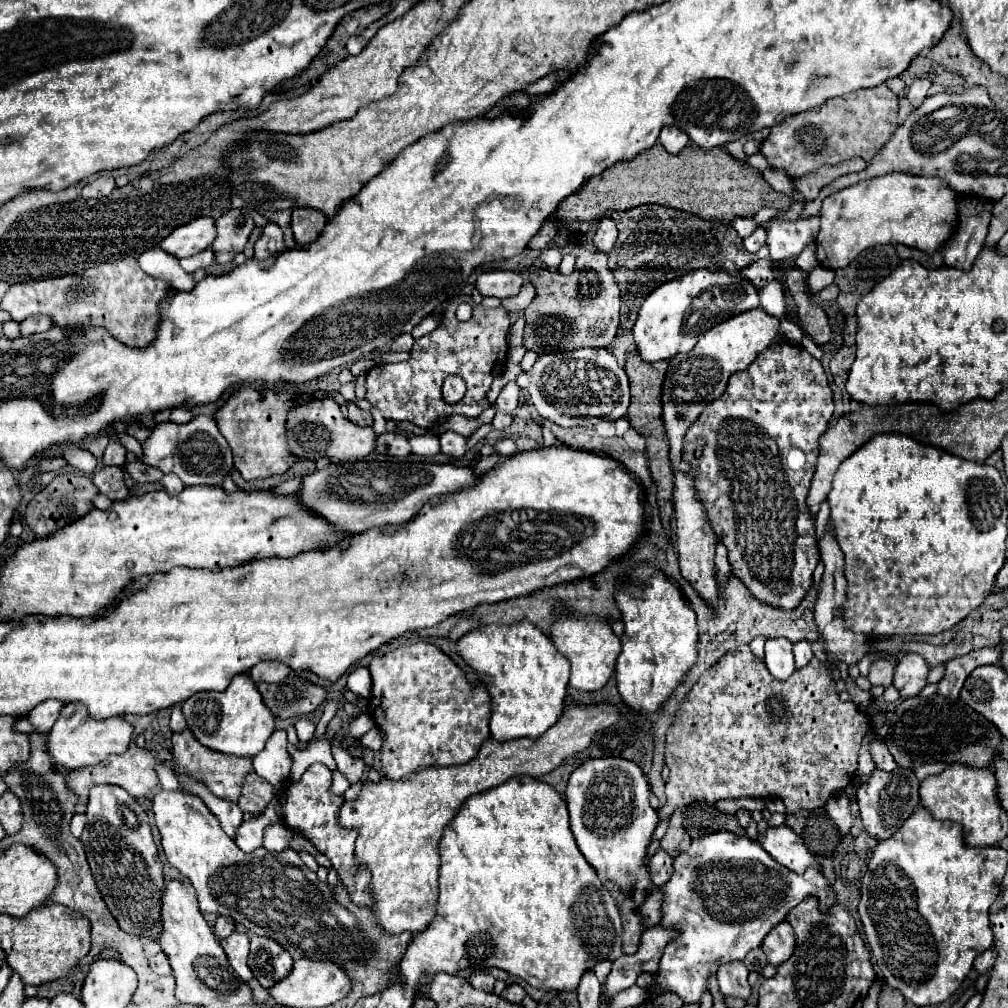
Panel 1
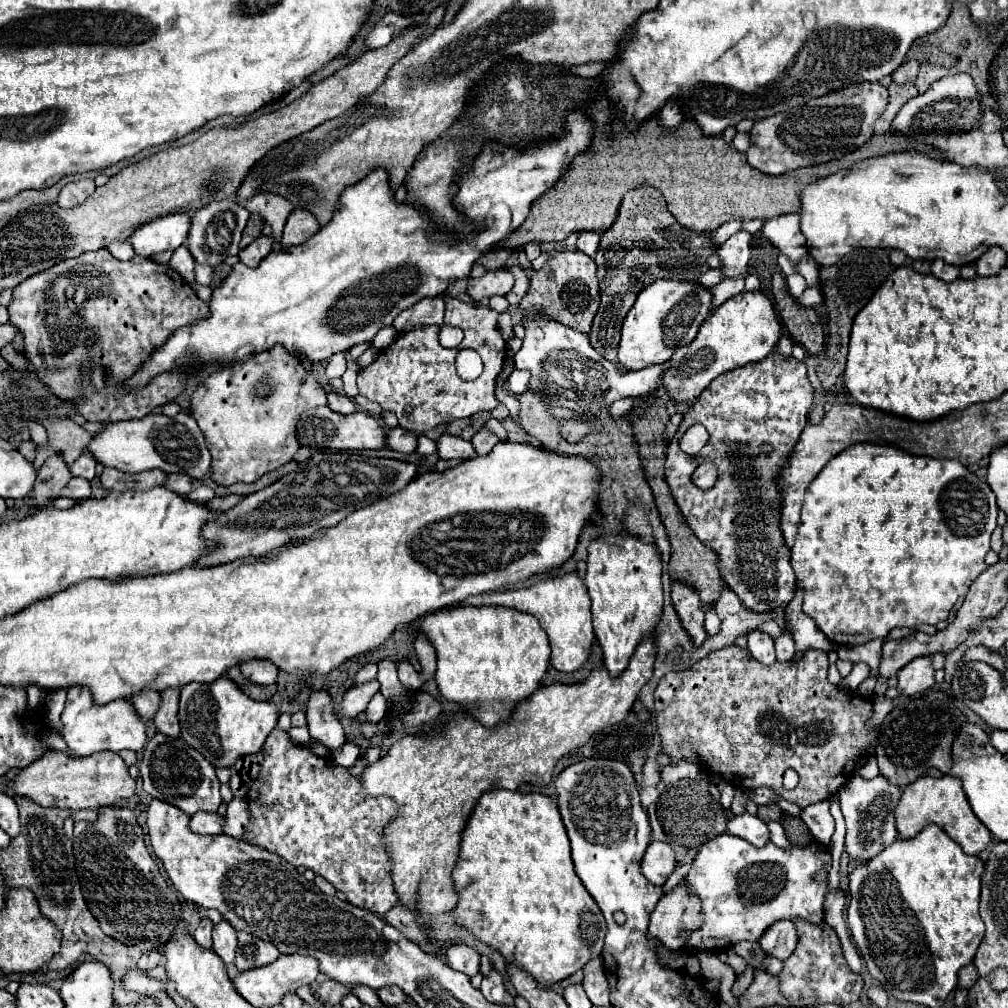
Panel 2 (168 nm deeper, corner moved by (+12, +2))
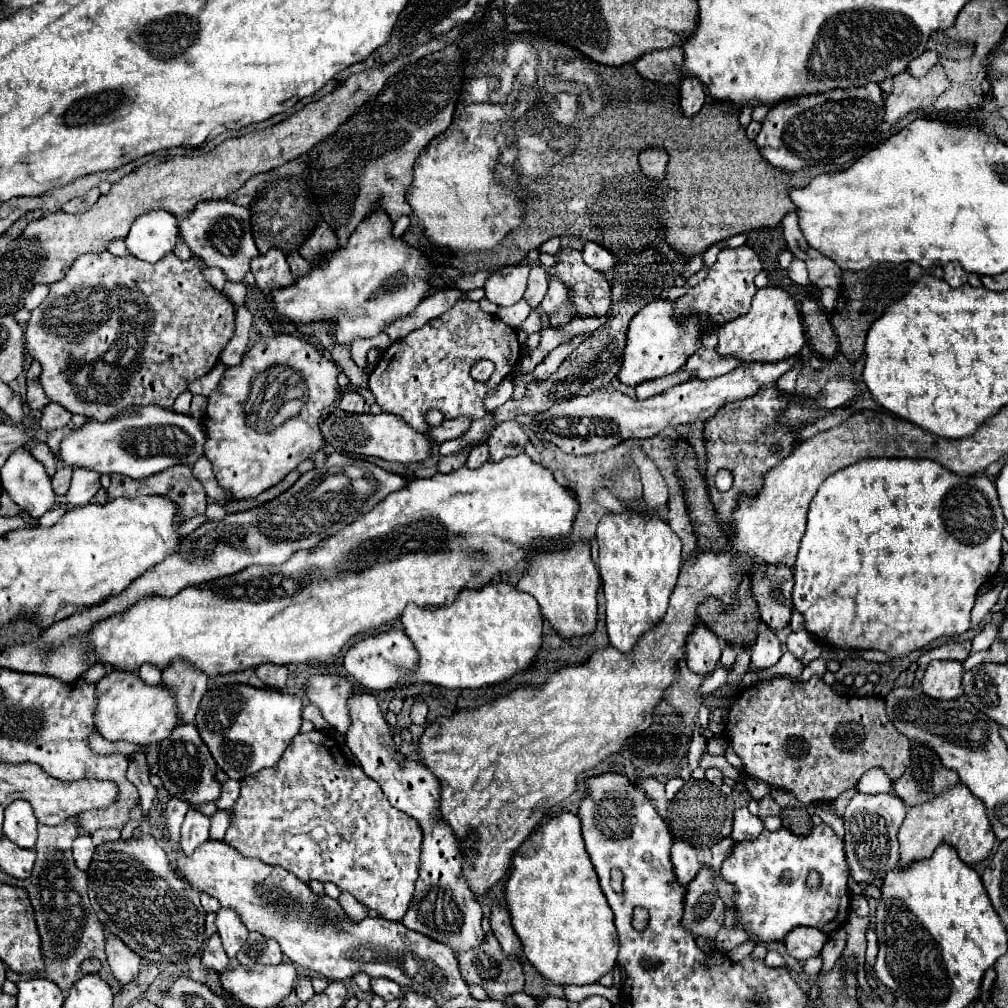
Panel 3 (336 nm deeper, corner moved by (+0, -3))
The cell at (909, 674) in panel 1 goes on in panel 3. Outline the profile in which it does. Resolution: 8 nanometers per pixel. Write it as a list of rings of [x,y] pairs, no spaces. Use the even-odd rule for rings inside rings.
[[[934,660],[922,676],[922,692],[936,700],[952,700],[962,694],[962,662]]]

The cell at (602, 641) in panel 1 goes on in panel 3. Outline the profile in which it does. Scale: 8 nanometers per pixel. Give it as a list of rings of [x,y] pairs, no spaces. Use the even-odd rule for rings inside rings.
[[[576,544],[570,550],[556,554],[538,554],[532,568],[520,578],[516,588],[536,598],[542,608],[542,616],[550,622],[550,626],[560,634],[562,640],[584,640],[596,630],[596,598],[600,588],[600,574],[590,558],[588,544]]]

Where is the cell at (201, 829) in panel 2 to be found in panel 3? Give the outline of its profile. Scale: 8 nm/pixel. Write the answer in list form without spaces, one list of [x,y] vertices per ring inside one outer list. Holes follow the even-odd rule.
[[[190,808],[182,824],[182,848],[192,854],[200,844],[210,840],[210,816]]]

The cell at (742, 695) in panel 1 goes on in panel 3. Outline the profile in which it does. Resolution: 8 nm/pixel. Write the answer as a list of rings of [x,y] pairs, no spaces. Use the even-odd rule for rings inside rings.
[[[774,674],[772,678],[768,680],[760,680],[756,682],[754,686],[750,688],[744,688],[742,694],[736,696],[736,700],[730,704],[728,708],[728,742],[732,744],[732,750],[738,754],[738,758],[742,760],[742,766],[746,768],[746,774],[750,778],[758,778],[762,782],[766,782],[768,786],[774,786],[774,788],[786,788],[786,790],[792,790],[800,802],[804,804],[826,804],[826,802],[834,802],[838,798],[840,792],[852,788],[858,784],[860,776],[874,768],[874,766],[880,766],[886,770],[886,774],[890,776],[890,780],[896,780],[902,776],[904,768],[908,766],[908,760],[910,760],[910,742],[906,736],[902,736],[894,724],[888,720],[888,714],[886,714],[886,706],[884,706],[884,700],[878,698],[878,696],[840,696],[836,694],[820,676],[812,676],[808,682],[800,682],[796,678],[790,678],[786,674]]]

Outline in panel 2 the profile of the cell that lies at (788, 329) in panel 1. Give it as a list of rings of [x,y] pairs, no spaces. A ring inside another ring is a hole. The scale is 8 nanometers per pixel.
[[[784,333],[784,335],[780,337],[780,343],[778,343],[776,351],[778,351],[778,353],[784,357],[784,359],[788,359],[788,357],[792,357],[792,347],[794,347],[792,337],[790,337],[788,333]]]

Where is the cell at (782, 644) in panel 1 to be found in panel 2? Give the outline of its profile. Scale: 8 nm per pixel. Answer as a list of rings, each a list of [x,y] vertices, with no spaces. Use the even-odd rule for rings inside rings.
[[[750,631],[746,635],[746,639],[748,639],[748,651],[756,661],[760,661],[762,665],[772,665],[776,661],[774,639],[768,633]]]

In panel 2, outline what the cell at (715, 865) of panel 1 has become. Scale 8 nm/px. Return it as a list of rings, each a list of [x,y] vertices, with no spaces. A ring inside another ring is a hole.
[[[730,833],[710,839],[700,847],[686,877],[688,885],[702,901],[706,919],[704,927],[690,935],[686,947],[690,951],[698,951],[700,947],[720,951],[738,941],[756,943],[762,933],[780,919],[800,917],[808,923],[820,925],[824,921],[822,905],[826,897],[826,881],[814,881],[812,875],[820,869],[826,869],[828,873],[830,867],[830,847],[822,843],[782,849],[774,843],[754,847]]]

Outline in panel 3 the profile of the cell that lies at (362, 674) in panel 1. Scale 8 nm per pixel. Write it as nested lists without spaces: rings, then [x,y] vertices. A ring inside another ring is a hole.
[[[392,628],[388,632],[368,636],[360,640],[356,646],[352,646],[344,656],[346,672],[360,686],[370,688],[370,690],[388,690],[400,684],[406,678],[408,670],[412,672],[412,664],[416,664],[416,650],[412,648],[412,642],[404,636],[404,630],[400,628]]]

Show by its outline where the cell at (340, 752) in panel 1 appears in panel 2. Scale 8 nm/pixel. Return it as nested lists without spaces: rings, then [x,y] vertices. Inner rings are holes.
[[[318,689],[310,693],[306,701],[306,717],[308,717],[310,735],[330,751],[346,743],[346,735],[334,711],[334,703],[328,689]]]

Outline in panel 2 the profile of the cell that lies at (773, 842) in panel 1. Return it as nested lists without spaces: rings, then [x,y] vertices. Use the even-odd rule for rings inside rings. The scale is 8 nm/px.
[[[742,813],[742,815],[734,815],[728,819],[728,833],[746,839],[748,843],[762,847],[764,843],[770,841],[768,837],[768,827],[762,819],[758,819],[756,815],[750,813]]]

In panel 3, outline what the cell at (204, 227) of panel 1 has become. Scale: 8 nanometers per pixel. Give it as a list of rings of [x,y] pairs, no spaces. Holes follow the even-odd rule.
[[[160,210],[150,212],[148,216],[140,216],[132,224],[130,234],[126,236],[126,246],[132,256],[146,262],[158,262],[168,252],[172,252],[180,240],[182,236],[178,218]]]

